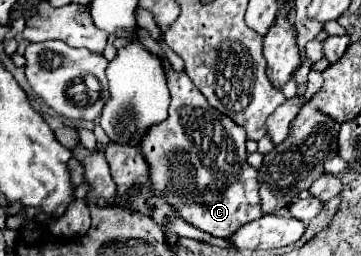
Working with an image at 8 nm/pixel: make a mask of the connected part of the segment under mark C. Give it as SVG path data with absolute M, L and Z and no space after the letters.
M169 68L167 84L171 90L169 118L163 124L153 126L139 146L143 150L143 158L151 166L153 192L155 192L159 204L163 204L167 210L173 208L173 212L179 218L183 218L185 222L193 224L195 228L199 228L211 236L227 240L243 224L263 216L257 170L247 162L245 128L235 124L229 116L223 116L219 110L211 108L207 104L205 96L195 88L195 84L189 80L189 76L185 72L179 74Z

